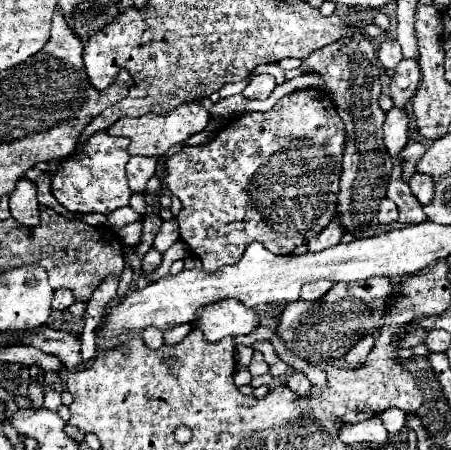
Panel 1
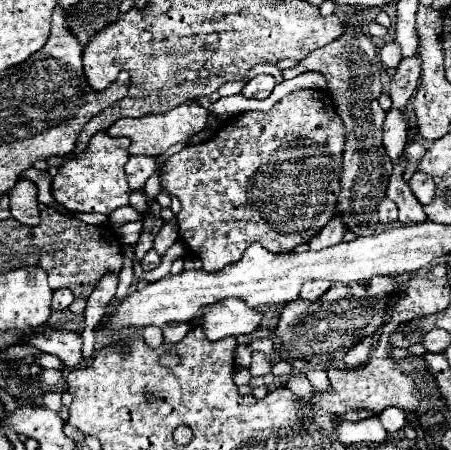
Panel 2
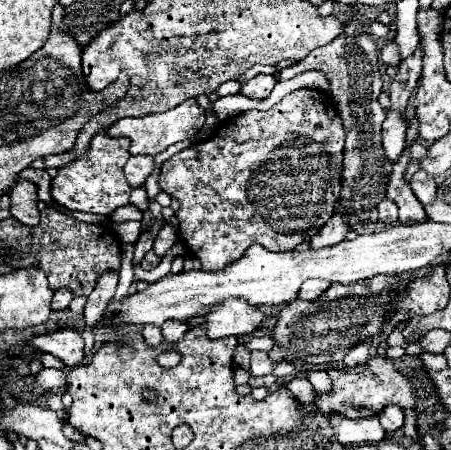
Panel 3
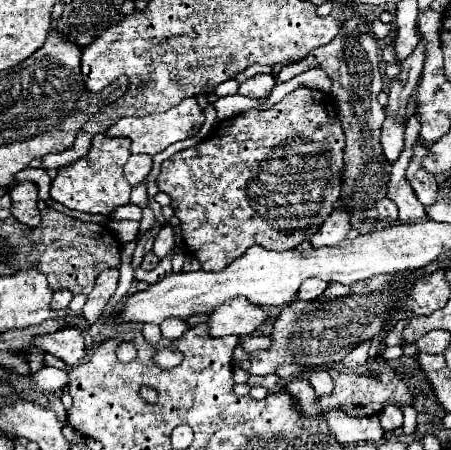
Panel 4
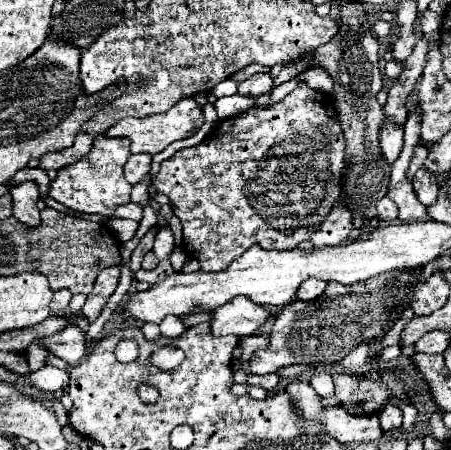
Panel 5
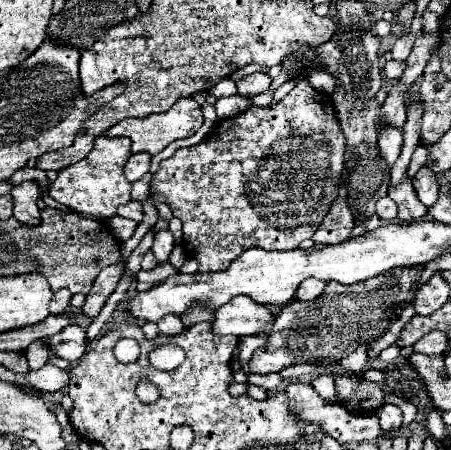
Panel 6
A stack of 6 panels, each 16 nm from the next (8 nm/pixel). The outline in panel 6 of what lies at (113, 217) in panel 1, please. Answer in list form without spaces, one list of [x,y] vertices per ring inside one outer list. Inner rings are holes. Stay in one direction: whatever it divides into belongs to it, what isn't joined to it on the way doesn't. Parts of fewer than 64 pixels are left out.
[[[130,201],[128,206],[120,206],[120,208],[116,210],[116,214],[118,214],[118,216],[124,216],[124,218],[130,218],[130,220],[136,220],[136,222],[142,222],[142,218],[144,218],[144,208],[140,202]]]

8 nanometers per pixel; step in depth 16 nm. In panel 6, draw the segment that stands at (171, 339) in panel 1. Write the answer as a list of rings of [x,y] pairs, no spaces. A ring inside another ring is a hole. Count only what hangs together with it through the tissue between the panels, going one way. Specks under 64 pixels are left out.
[[[168,314],[168,316],[164,316],[164,318],[158,322],[158,328],[160,328],[162,334],[172,336],[172,334],[176,334],[176,332],[182,332],[184,324],[180,324],[180,318],[178,318],[178,316]]]

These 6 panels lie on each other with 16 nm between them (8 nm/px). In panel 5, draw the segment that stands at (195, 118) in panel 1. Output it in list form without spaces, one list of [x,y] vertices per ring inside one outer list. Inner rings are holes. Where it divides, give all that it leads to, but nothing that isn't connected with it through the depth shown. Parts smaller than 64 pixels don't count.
[[[184,98],[180,102],[176,102],[168,112],[162,114],[150,114],[144,118],[124,118],[118,124],[114,124],[106,134],[108,136],[126,136],[132,140],[132,154],[138,152],[148,152],[148,154],[158,154],[162,152],[168,144],[172,144],[174,140],[182,140],[188,138],[196,128],[200,128],[204,124],[204,114],[200,104],[194,98]]]

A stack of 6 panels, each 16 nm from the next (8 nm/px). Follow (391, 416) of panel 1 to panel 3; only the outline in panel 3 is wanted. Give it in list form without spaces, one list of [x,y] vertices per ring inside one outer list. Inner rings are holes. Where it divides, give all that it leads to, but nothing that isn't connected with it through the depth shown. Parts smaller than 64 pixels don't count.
[[[388,406],[388,408],[384,408],[384,410],[378,414],[378,418],[380,418],[380,424],[382,424],[382,428],[384,428],[386,432],[396,432],[396,430],[402,428],[402,424],[404,424],[404,414],[402,414],[402,408],[398,408],[398,406]]]

